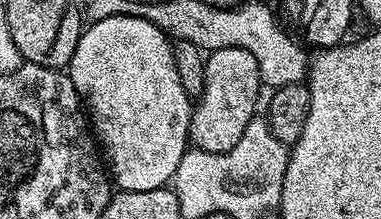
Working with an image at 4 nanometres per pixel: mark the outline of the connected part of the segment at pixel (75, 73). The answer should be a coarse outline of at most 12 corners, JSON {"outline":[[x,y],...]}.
{"outline":[[88,23],[69,75],[124,192],[164,187],[193,100],[168,34]]}

